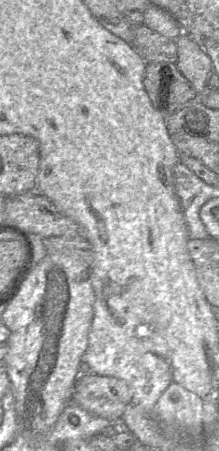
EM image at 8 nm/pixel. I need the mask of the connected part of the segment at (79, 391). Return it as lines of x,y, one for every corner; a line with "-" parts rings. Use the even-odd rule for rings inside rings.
92,372
78,377
72,402
74,405
102,418
120,420
127,406
132,403
132,392
124,380
112,376
100,376

